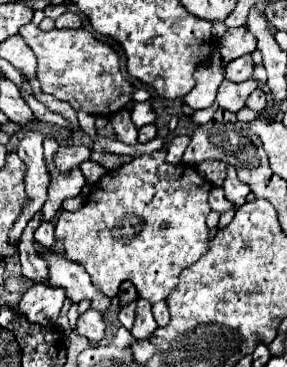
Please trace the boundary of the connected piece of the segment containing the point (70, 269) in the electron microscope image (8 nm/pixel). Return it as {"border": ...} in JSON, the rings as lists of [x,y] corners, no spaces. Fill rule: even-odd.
{"border":[[[55,252],[45,254],[45,260],[47,260],[47,268],[49,268],[51,286],[63,288],[67,292],[67,298],[73,304],[79,304],[81,300],[91,300],[93,310],[109,314],[111,298],[103,296],[103,292],[91,282],[87,272],[79,264],[71,262],[67,258],[61,258]]]}

